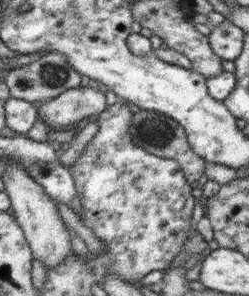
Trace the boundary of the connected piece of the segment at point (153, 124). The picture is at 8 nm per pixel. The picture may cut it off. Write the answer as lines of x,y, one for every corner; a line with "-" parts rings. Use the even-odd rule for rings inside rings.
143,109
132,113
131,129
129,132
131,140
140,148
151,152
151,155
156,155
163,159
174,159
182,166
183,175
186,175
187,180
195,181
195,179
199,179
203,169
206,169
202,156
196,155
190,147
189,141
186,139
185,129
162,113

